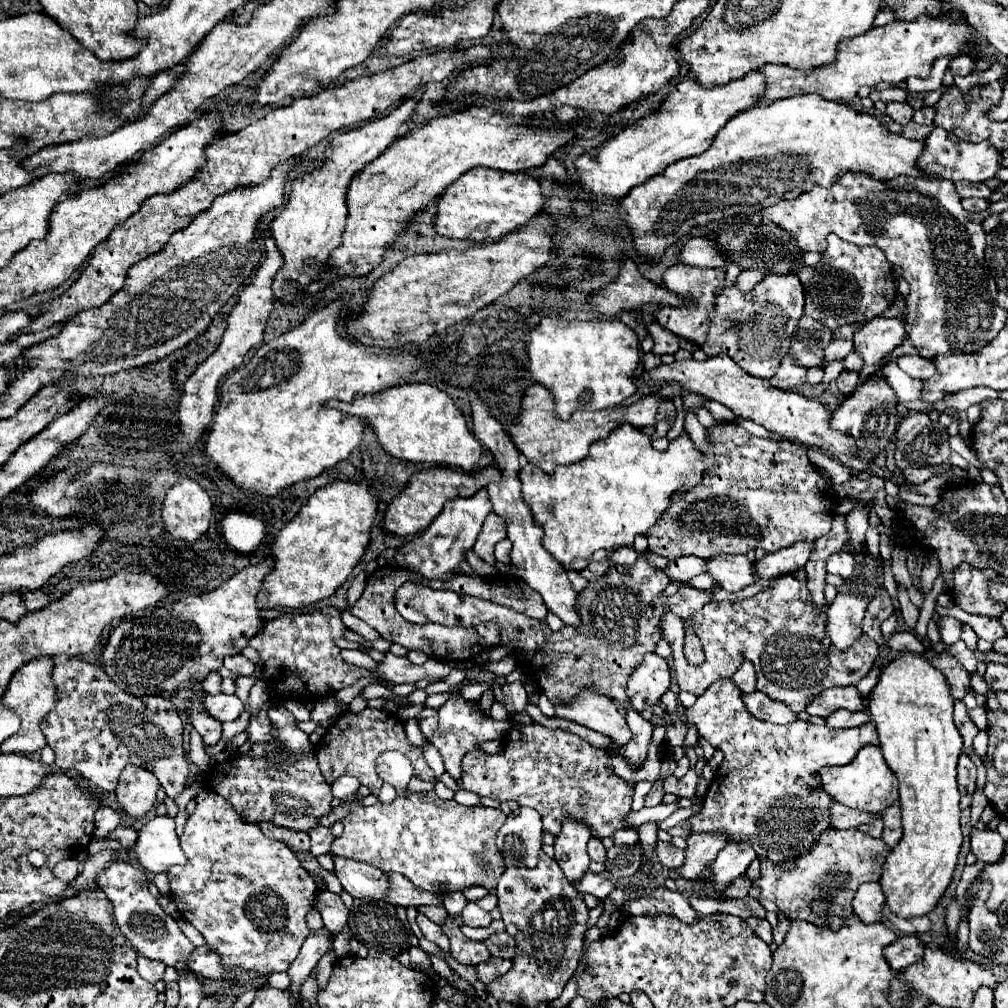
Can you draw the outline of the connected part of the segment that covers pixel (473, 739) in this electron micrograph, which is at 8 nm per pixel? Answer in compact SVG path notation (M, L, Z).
M453 692L451 698L437 710L435 716L419 720L419 728L425 734L427 742L431 742L443 756L445 770L459 782L461 780L461 758L477 744L483 744L489 740L505 740L511 730L511 720L509 718L495 720L491 714L483 712L481 706L475 704L473 700L467 700L459 692Z

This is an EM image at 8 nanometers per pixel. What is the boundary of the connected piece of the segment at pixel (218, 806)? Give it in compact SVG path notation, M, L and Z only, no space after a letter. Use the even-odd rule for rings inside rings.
M201 790L195 800L197 808L187 818L185 832L181 836L181 848L189 862L185 866L171 866L167 870L171 880L169 896L175 900L183 918L203 934L207 946L221 956L221 962L227 968L237 966L243 970L243 974L235 976L233 982L245 984L273 972L285 972L309 936L305 916L313 908L317 894L311 874L285 844L265 838L257 824L243 822L231 804L219 794Z

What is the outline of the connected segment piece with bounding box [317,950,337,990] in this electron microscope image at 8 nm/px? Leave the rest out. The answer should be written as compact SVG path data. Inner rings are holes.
M329 950L317 964L317 984L319 984L319 990L323 990L327 986L327 980L331 976L331 968L333 968L333 962L335 962L337 954L335 950Z

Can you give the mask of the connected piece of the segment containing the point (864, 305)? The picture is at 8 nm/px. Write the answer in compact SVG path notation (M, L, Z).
M835 234L827 236L827 250L817 266L805 266L797 274L805 288L805 314L829 330L843 324L861 324L883 316L895 298L895 278L885 254L875 246L857 246Z

